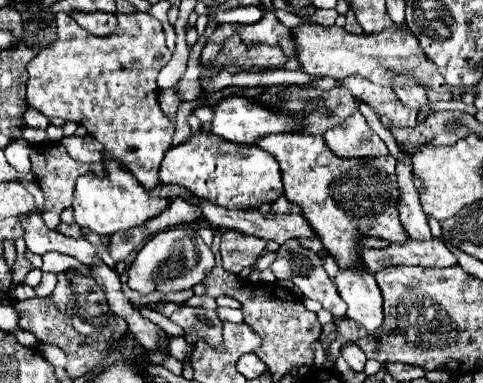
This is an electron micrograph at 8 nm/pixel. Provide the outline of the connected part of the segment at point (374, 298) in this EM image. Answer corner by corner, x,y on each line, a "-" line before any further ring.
363,266
339,270
335,276
337,290
347,304
347,318
359,322
369,334
383,324
383,298
379,286

